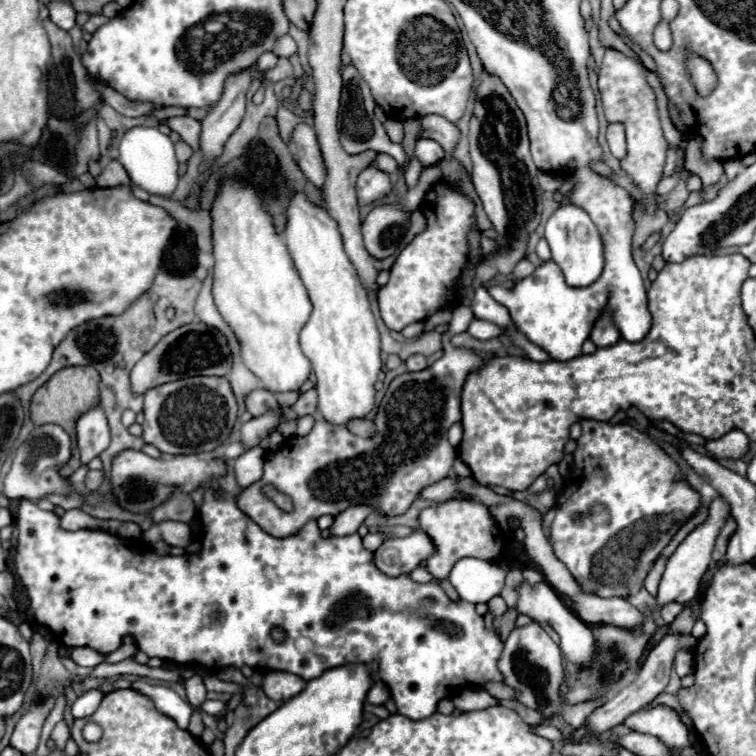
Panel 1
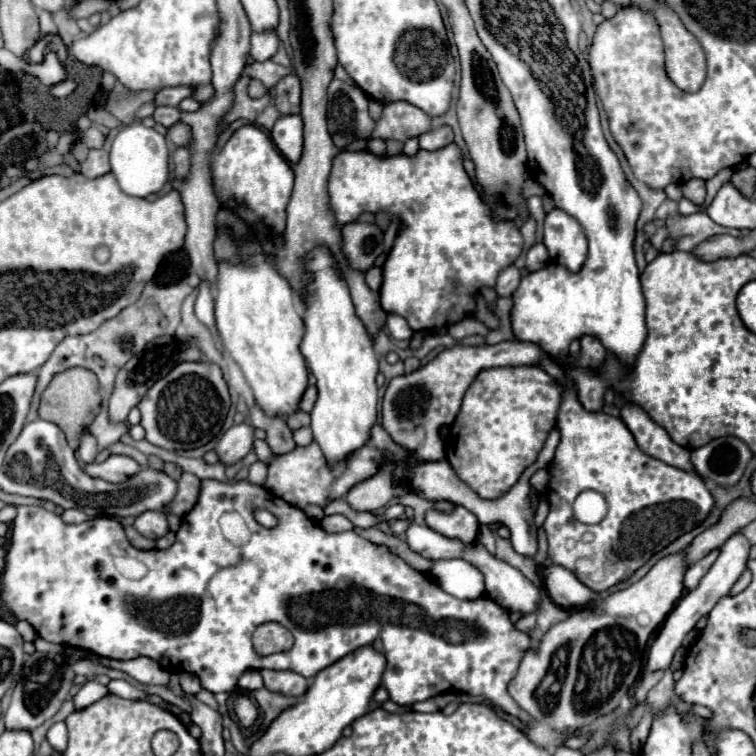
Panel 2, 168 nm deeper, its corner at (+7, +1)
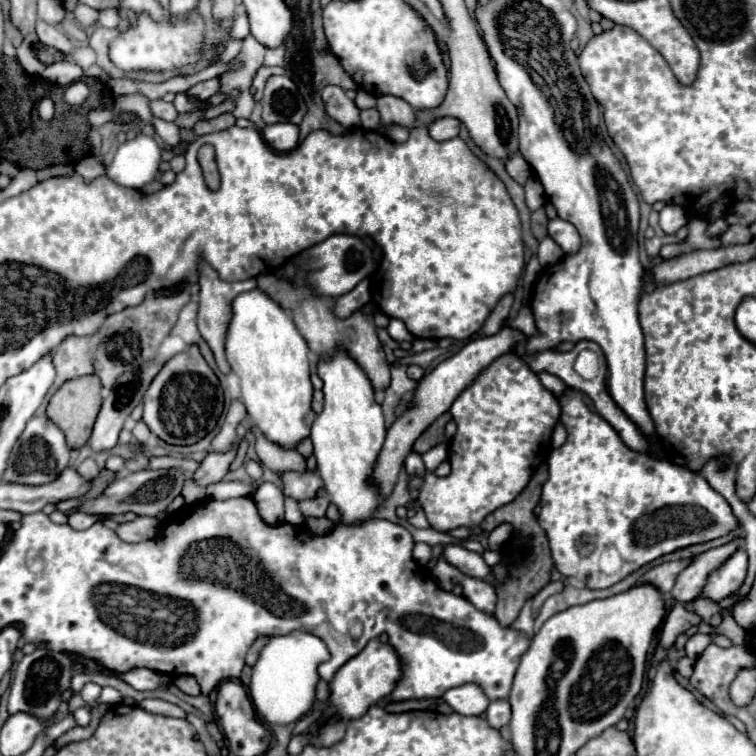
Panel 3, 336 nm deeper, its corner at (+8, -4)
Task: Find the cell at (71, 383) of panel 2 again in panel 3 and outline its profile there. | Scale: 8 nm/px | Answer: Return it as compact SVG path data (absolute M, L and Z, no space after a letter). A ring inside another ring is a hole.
M84 375L84 377L78 377L78 379L66 381L54 393L54 397L50 399L48 417L64 431L70 449L78 449L78 447L86 445L86 441L88 441L90 433L92 433L92 425L94 425L94 421L98 417L98 411L100 411L100 405L102 405L100 391L102 391L100 379L96 375Z

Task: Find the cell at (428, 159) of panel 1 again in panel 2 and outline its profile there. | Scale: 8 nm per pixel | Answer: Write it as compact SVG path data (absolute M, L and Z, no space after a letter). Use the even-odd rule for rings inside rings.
M443 126L443 128L437 128L437 130L431 130L427 132L425 136L419 138L419 148L423 150L439 150L447 144L453 142L453 132L449 126Z

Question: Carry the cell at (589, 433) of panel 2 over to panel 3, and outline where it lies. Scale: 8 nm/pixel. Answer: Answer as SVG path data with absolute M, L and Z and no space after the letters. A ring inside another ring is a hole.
M566 389L560 395L560 405L560 421L568 431L568 439L548 459L548 481L542 487L538 523L546 531L554 567L564 577L590 589L604 589L666 553L724 537L740 527L730 503L704 477L670 461L658 461L628 449L608 421L584 405L578 391Z

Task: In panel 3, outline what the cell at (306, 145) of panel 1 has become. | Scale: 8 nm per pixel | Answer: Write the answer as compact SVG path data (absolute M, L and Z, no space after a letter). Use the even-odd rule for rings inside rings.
M276 123L276 125L266 125L264 131L264 141L274 149L274 151L292 151L298 145L298 127L288 125L288 123Z

